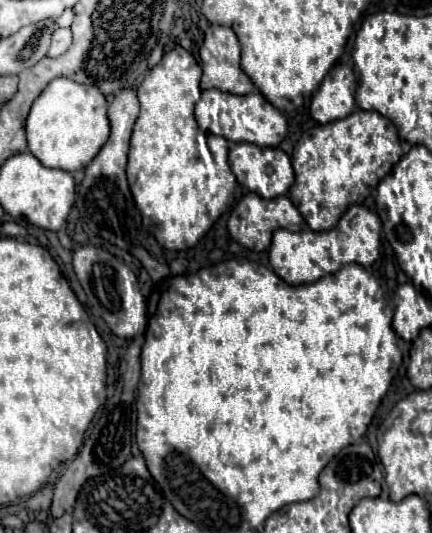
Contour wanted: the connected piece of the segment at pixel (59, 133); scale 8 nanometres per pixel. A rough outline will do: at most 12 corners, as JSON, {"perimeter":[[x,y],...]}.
{"perimeter":[[54,78],[26,120],[48,168],[86,168],[110,134],[98,86]]}

